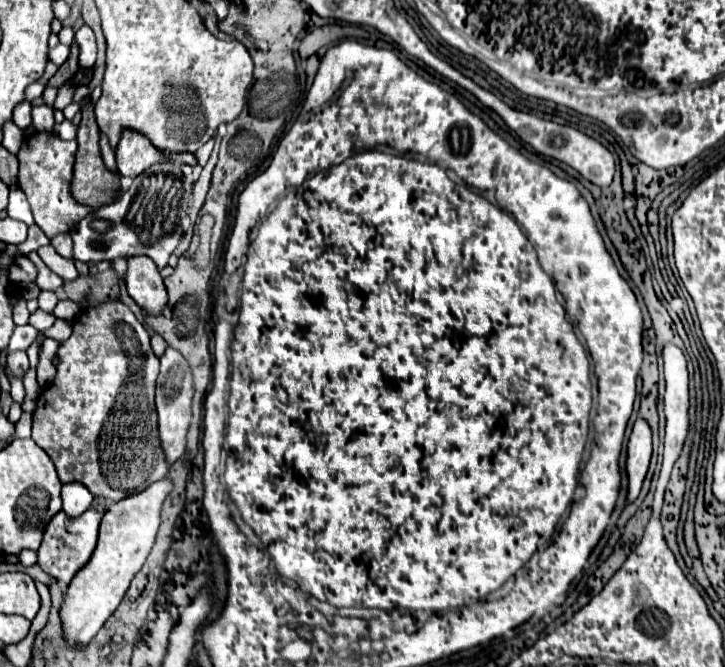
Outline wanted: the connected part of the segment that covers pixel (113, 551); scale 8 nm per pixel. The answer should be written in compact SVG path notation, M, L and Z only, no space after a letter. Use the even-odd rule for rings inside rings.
M162 478L160 482L148 486L144 492L110 504L108 512L102 516L98 544L92 558L86 562L82 570L78 570L78 574L70 582L68 592L64 594L62 622L66 628L66 638L70 642L86 646L86 642L94 638L94 634L104 626L104 622L122 602L132 578L142 568L156 542L162 502L170 492L170 478Z

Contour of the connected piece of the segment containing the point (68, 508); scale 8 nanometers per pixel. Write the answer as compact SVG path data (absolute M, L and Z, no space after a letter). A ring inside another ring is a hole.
M78 482L62 486L62 500L64 500L64 512L70 518L78 518L94 504L94 496L86 490L86 486Z

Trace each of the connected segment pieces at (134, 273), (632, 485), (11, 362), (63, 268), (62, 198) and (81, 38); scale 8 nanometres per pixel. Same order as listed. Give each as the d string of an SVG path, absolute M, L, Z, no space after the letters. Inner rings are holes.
M130 256L126 270L126 290L142 310L160 314L166 306L166 288L162 276L148 256Z
M638 418L628 440L628 448L626 448L626 474L628 474L626 504L638 498L644 476L648 472L650 456L652 456L652 432L646 420Z
M16 350L8 354L8 368L16 374L16 376L24 376L28 370L28 354L24 350Z
M51 244L40 247L38 254L46 262L46 266L58 276L62 276L64 280L74 280L78 276L74 262L68 260L68 258L62 258Z
M36 132L26 136L18 152L18 188L26 194L34 214L34 222L42 228L48 238L70 232L86 214L92 210L78 204L70 194L70 178L76 154L76 140L60 140L54 132Z
M82 26L76 32L76 42L80 46L80 58L78 58L80 68L92 68L94 62L96 62L96 38L94 38L94 32L88 26Z

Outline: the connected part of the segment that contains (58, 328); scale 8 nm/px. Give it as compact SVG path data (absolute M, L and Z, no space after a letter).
M56 319L55 324L44 332L46 337L58 340L59 342L64 342L70 338L72 334L72 328L68 322L63 322L66 320Z

